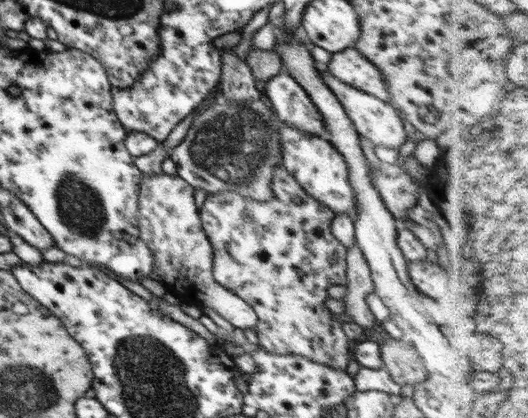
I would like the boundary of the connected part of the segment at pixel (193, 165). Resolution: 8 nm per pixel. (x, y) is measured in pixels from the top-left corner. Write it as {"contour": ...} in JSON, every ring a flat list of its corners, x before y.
{"contour":[[221,96,216,98,216,103,211,108,198,113,186,138,171,149,169,158,174,161,178,176,195,189,202,188,207,191,207,195,230,190,245,196,248,201,255,199,266,202,273,196,271,179,274,179,274,168,282,165,283,161,279,138,281,123,264,99,253,103,241,103,241,101,232,101]]}

